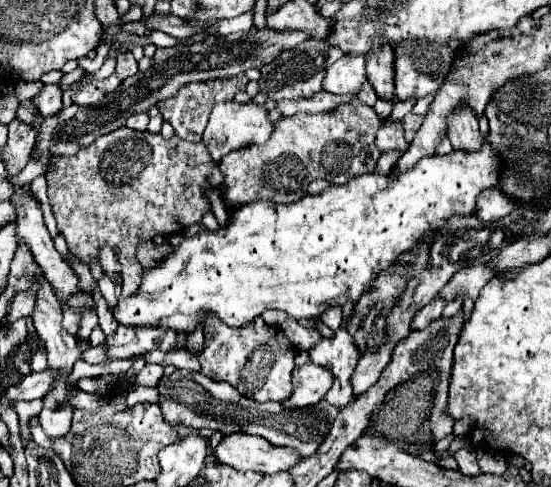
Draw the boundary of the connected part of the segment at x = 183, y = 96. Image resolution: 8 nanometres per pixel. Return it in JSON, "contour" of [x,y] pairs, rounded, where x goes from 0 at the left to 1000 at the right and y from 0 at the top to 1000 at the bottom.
{"contour":[[[436,150],[436,158],[414,158],[407,166],[367,166],[367,170],[348,170],[348,175],[334,175],[323,183],[323,191],[309,203],[290,207],[290,216],[283,216],[298,240],[298,248],[305,248],[316,261],[316,273],[338,290],[367,290],[367,269],[374,261],[381,224],[399,211],[399,207],[421,207],[421,199],[432,187],[443,187],[450,170],[450,158],[443,150]]]}

